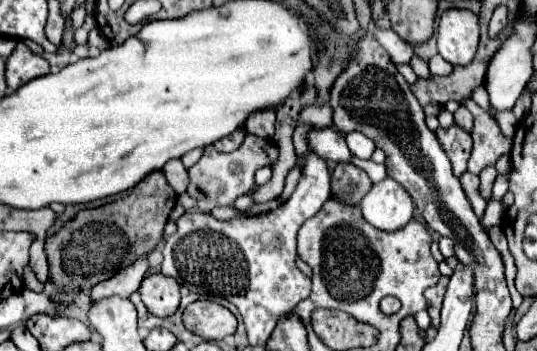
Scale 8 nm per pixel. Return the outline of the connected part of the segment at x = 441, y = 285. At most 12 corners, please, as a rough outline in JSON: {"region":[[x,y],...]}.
{"region":[[440,276],[424,296],[430,302],[432,326],[439,327],[440,306],[448,286],[448,276]]}

